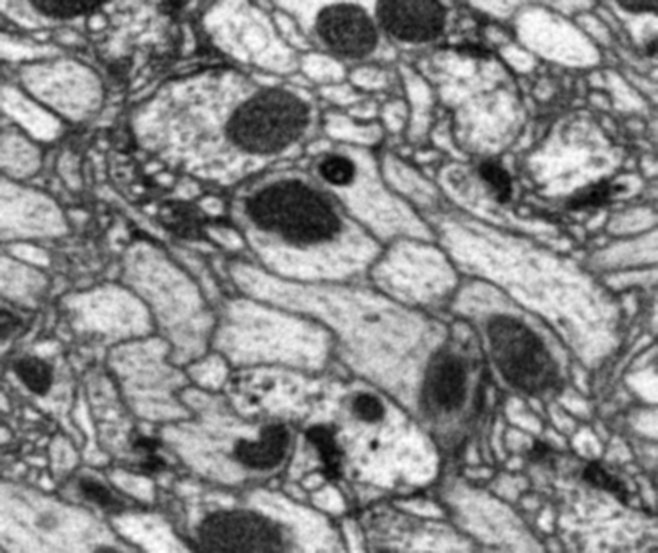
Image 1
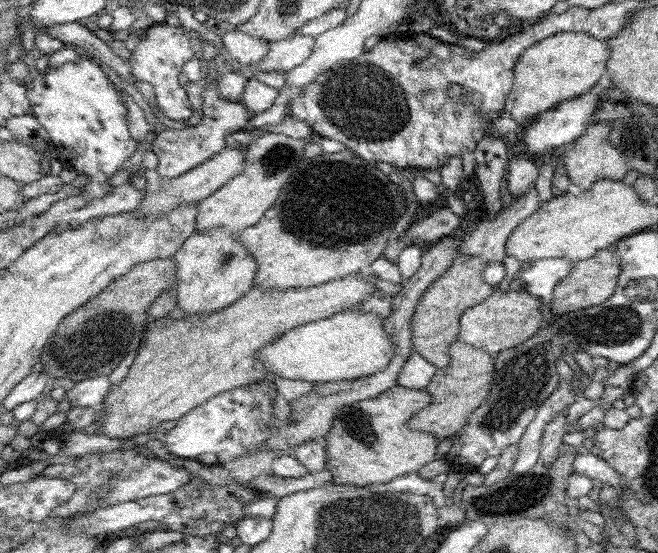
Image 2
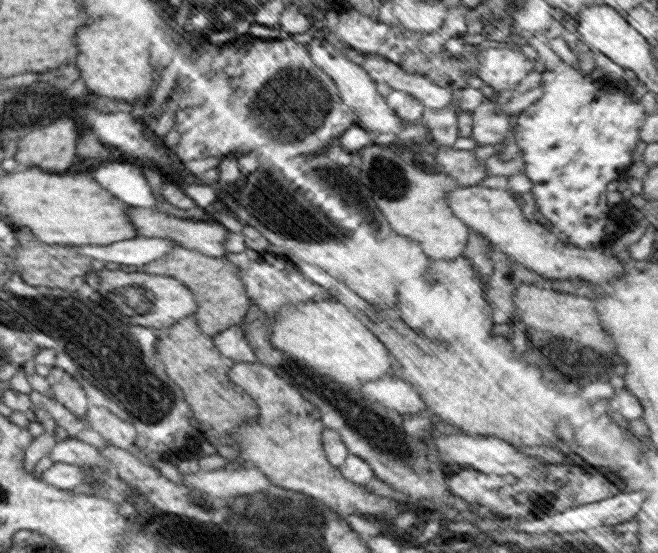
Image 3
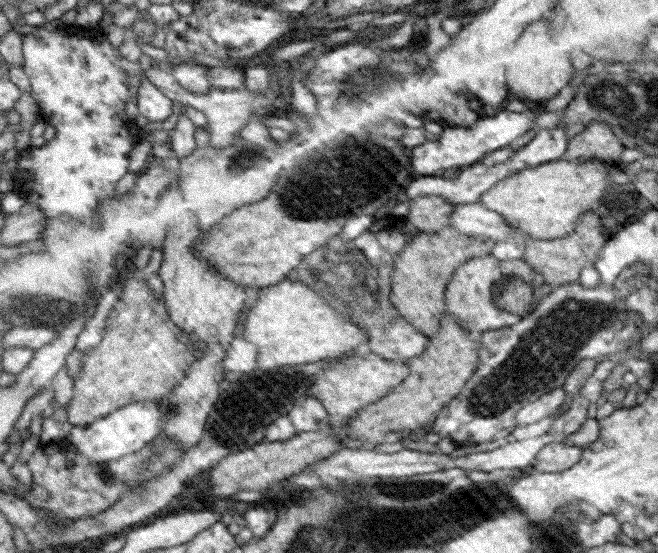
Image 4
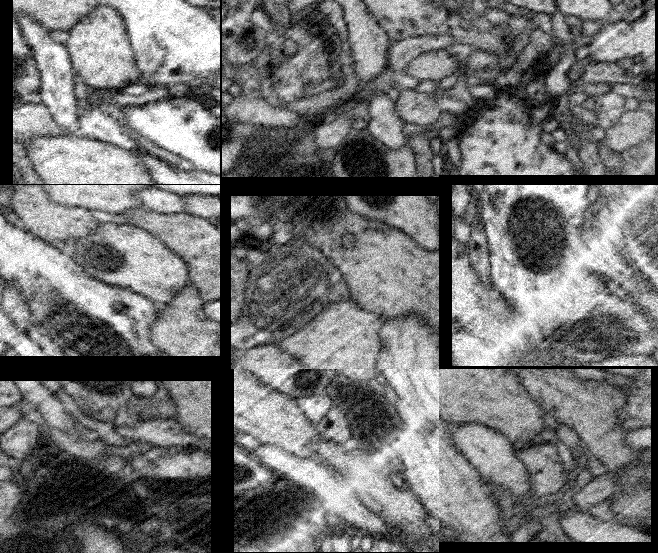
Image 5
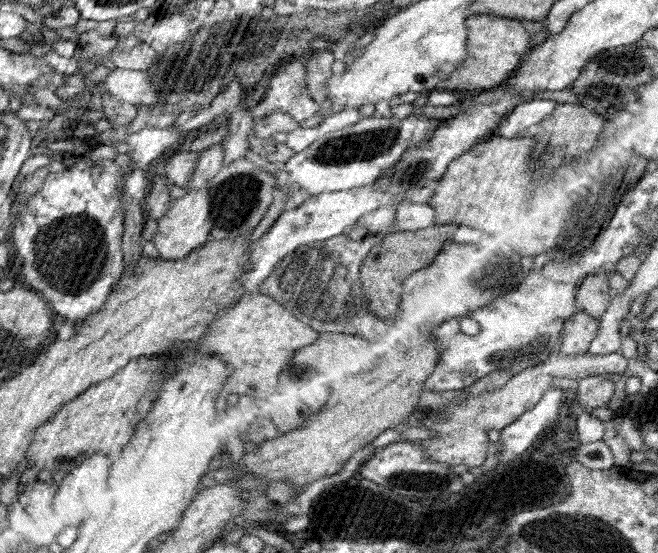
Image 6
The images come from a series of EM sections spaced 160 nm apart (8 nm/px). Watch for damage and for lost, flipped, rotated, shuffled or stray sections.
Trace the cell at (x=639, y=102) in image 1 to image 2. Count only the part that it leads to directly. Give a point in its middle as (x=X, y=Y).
(x=79, y=35)

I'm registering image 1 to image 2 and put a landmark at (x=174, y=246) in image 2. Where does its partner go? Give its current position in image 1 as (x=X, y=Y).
(x=472, y=273)

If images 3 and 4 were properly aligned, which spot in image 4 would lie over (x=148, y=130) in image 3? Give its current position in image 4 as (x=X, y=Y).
(x=513, y=113)

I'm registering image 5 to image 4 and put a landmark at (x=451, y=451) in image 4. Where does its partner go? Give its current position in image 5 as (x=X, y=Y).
(x=130, y=438)

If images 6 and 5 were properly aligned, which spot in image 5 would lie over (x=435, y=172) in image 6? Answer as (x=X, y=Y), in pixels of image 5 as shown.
(x=176, y=170)

